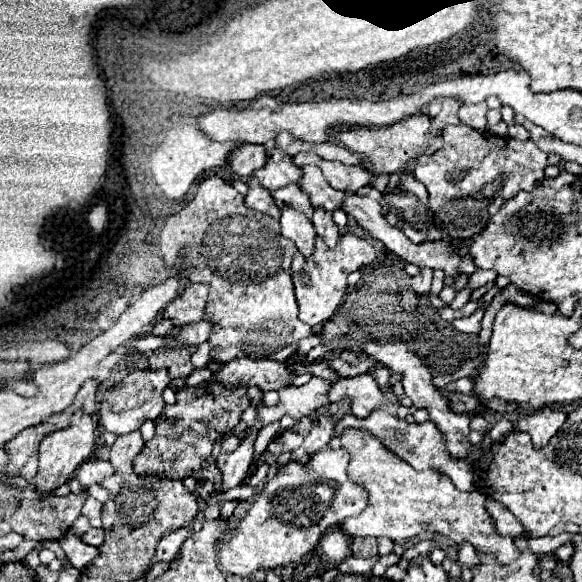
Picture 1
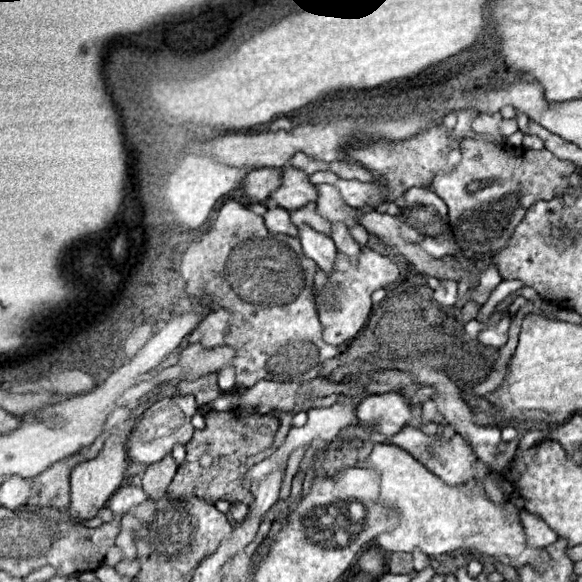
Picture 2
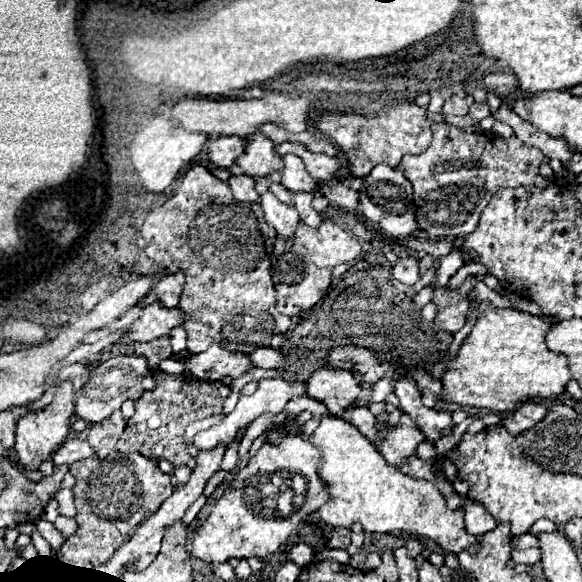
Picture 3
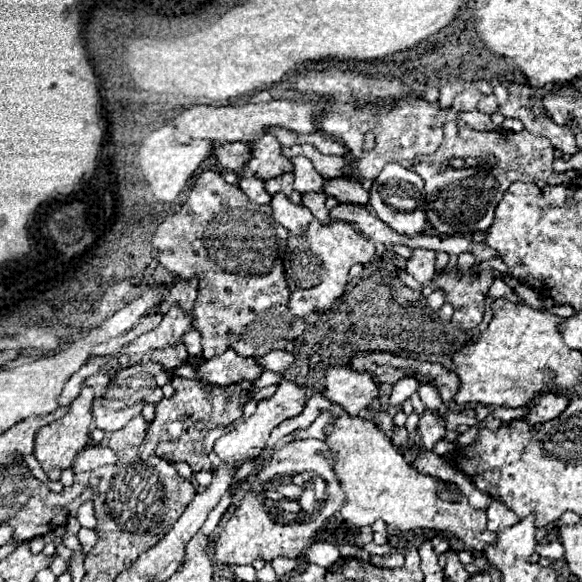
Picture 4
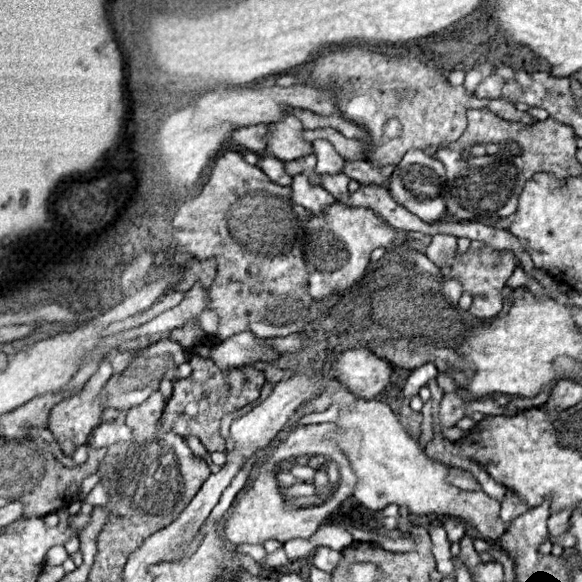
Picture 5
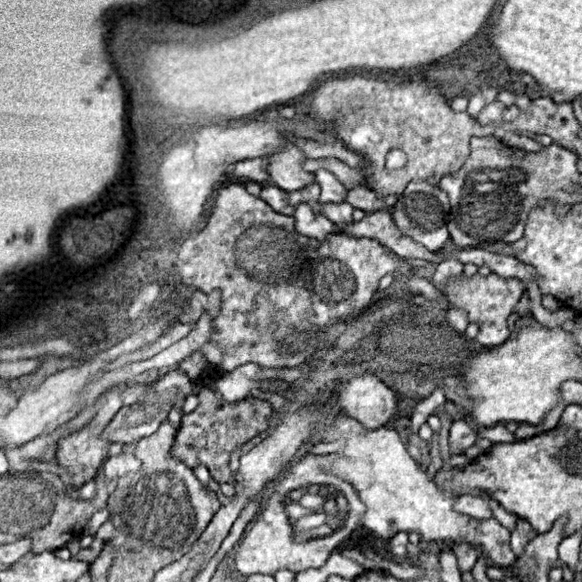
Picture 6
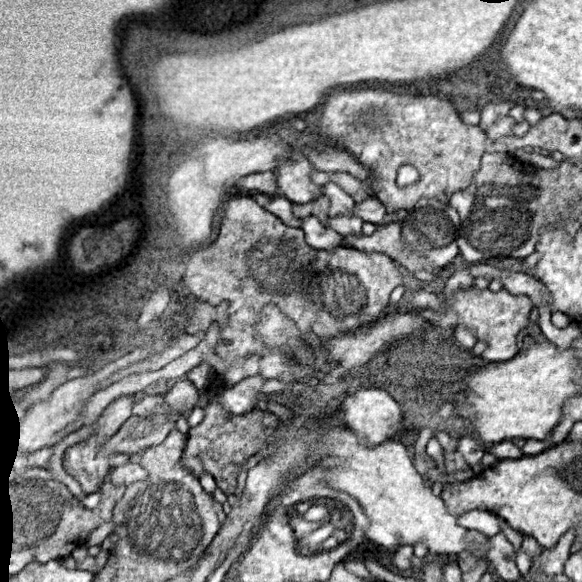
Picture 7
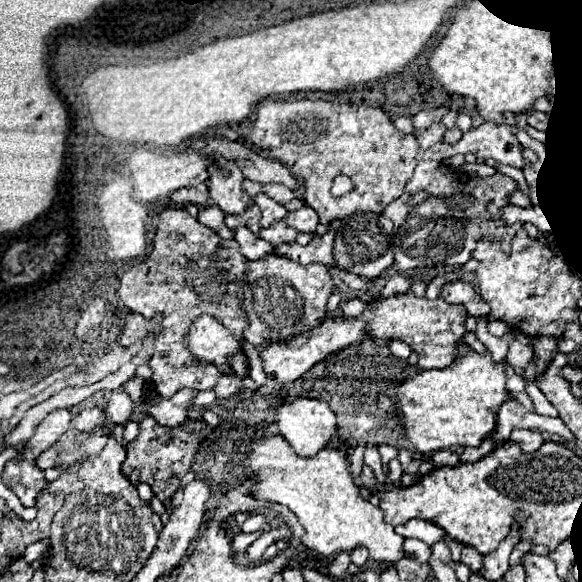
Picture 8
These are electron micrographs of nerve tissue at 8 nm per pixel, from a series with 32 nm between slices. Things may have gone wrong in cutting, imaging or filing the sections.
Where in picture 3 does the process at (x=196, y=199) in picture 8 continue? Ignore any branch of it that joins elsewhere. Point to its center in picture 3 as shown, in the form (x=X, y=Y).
(x=225, y=151)

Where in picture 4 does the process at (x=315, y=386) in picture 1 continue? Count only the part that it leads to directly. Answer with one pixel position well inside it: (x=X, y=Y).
(x=247, y=442)

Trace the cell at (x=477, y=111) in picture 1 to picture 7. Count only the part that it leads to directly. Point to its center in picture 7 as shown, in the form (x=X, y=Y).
(x=505, y=126)

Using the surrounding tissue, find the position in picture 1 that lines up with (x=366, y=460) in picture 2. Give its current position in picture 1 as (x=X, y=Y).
(x=334, y=442)

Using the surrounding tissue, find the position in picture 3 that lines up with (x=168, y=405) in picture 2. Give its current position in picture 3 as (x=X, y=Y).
(x=120, y=363)

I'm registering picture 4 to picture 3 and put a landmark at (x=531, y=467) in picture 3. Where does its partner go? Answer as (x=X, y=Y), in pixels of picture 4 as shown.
(x=553, y=460)

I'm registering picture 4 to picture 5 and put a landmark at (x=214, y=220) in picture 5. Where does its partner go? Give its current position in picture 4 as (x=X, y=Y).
(x=192, y=240)

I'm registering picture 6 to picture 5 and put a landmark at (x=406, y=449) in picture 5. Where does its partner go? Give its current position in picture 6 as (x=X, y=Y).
(x=416, y=477)

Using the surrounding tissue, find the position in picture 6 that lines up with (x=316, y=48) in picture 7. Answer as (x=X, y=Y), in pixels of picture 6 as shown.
(x=303, y=35)

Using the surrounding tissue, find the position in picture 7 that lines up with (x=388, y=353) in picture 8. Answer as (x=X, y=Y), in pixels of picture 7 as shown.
(x=452, y=344)

